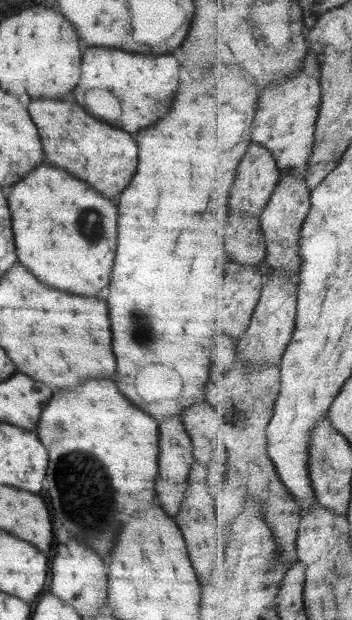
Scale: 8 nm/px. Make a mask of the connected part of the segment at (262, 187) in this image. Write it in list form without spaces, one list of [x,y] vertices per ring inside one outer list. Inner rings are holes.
[[[254,143],[240,161],[236,184],[230,198],[230,214],[244,212],[261,216],[275,194],[282,172],[277,158],[266,146]]]

